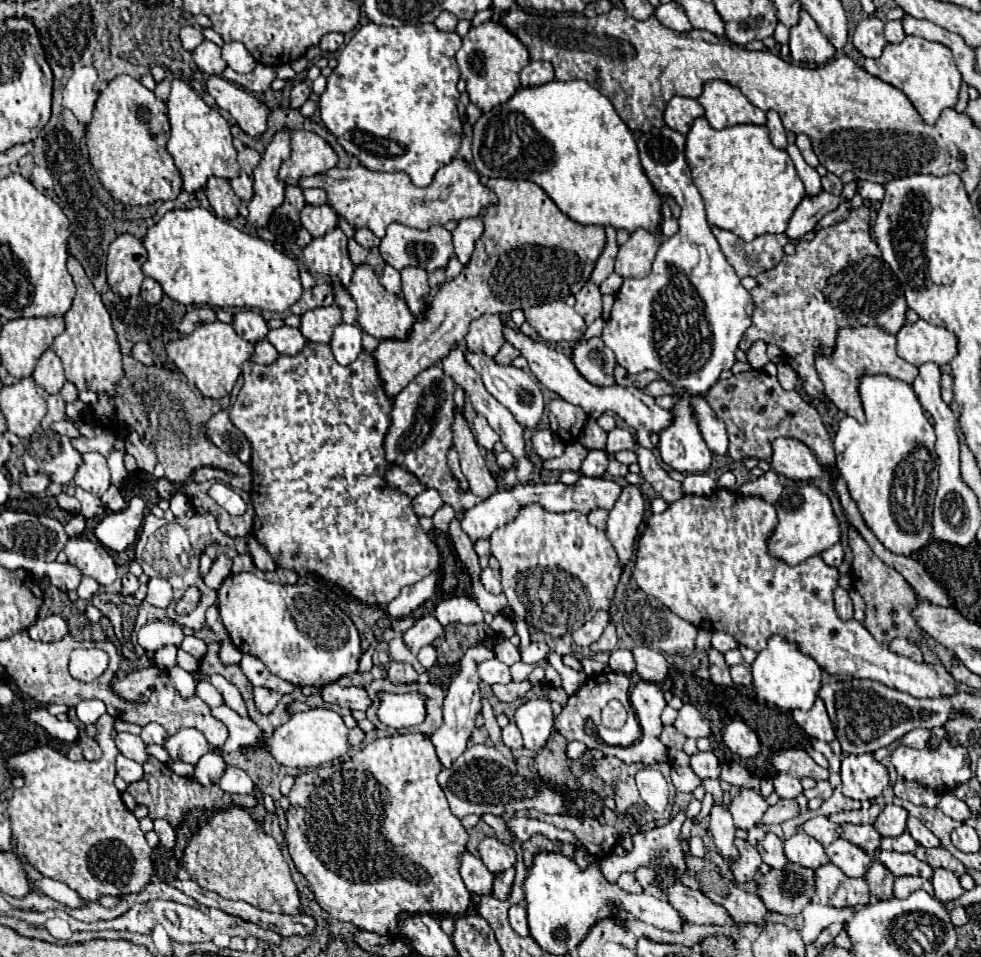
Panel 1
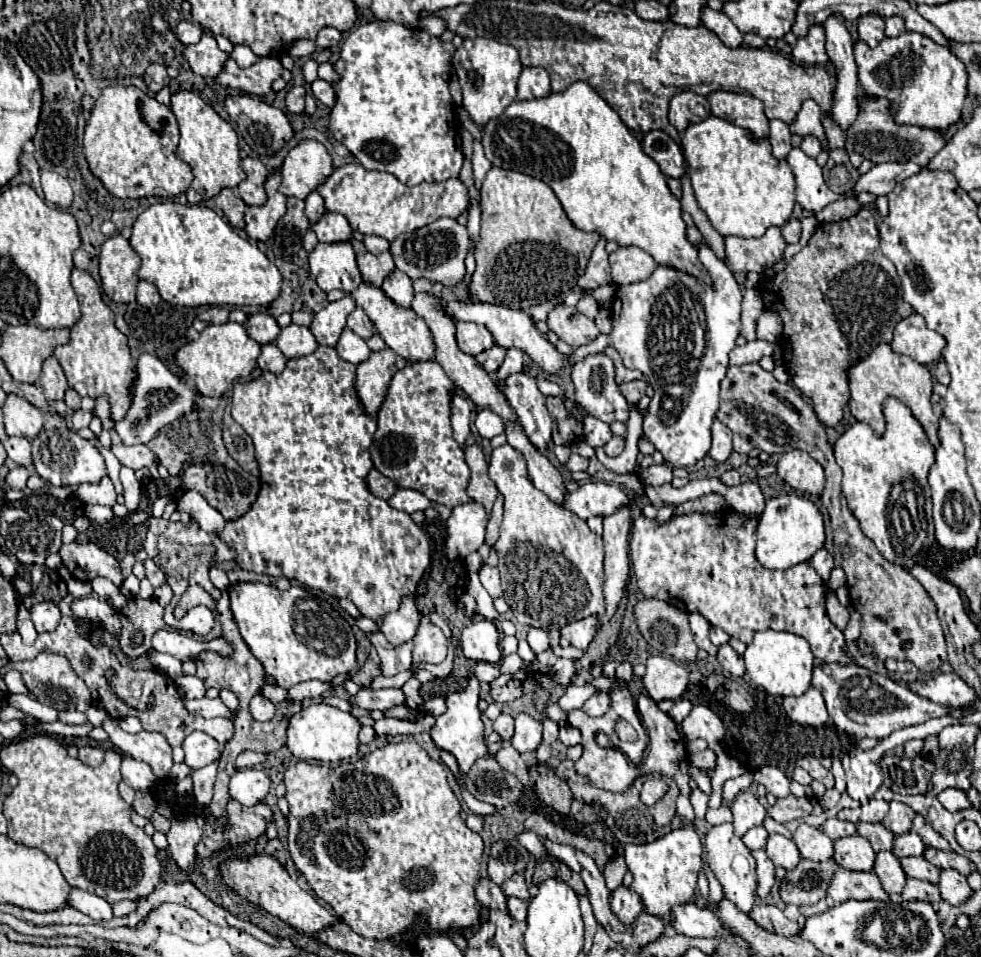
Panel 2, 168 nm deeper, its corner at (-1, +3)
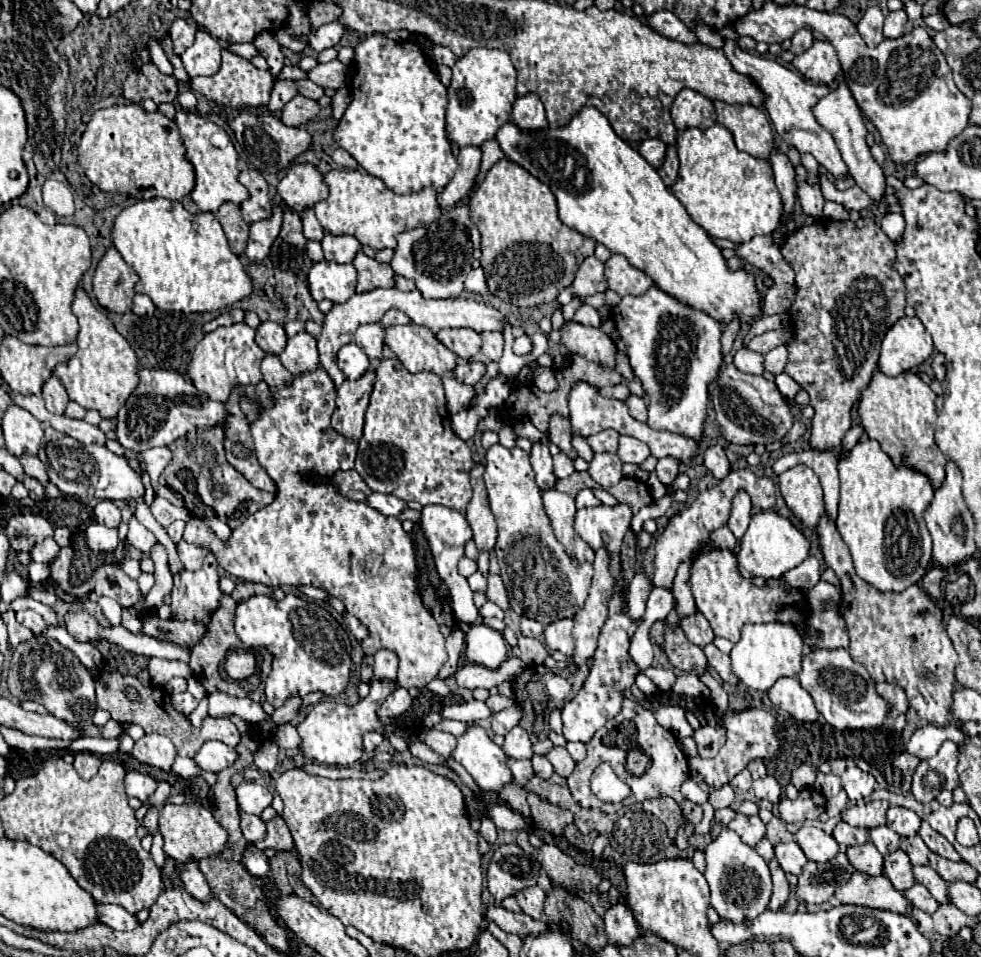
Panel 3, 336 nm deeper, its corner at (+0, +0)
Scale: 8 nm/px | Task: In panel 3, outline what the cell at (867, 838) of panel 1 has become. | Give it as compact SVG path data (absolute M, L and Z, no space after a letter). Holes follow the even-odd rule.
M877 826L877 828L873 828L871 832L871 842L877 846L877 850L885 856L885 854L891 854L891 852L895 852L897 848L899 848L899 836L893 832L893 830L889 830L887 826Z

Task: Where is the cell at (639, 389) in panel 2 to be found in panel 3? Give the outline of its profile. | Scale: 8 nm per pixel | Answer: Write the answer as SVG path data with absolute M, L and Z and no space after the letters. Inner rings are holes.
M621 382L621 384L617 384L617 386L601 388L601 390L599 390L599 394L601 394L601 396L605 396L605 398L617 398L617 400L627 400L627 396L629 396L629 388L625 386L625 382Z

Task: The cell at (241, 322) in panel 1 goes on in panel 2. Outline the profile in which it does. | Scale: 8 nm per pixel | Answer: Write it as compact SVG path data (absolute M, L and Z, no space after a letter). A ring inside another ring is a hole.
M254 313L248 317L248 321L244 323L248 335L258 341L260 345L266 345L266 343L274 343L276 337L278 337L278 323L272 315L268 313Z

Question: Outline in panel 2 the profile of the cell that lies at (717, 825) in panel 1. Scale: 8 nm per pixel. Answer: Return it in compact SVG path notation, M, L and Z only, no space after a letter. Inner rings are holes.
M730 823L716 825L706 833L704 839L706 847L706 861L710 863L716 879L722 883L722 889L730 901L736 903L736 907L744 913L750 913L754 905L754 887L756 887L756 875L754 875L754 857L750 855L750 849L742 843L740 837L734 835L734 829Z

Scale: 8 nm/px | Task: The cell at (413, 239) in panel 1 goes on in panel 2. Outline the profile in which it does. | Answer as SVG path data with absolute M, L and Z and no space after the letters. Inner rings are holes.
M438 219L418 231L406 233L396 237L390 243L390 253L400 271L404 271L412 281L426 277L432 283L440 281L444 285L454 285L458 283L464 273L464 257L468 251L468 231L464 225L460 225L456 219Z

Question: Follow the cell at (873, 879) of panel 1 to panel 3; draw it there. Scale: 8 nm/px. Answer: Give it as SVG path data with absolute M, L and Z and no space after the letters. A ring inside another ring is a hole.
M897 850L897 852L891 852L891 854L885 856L885 876L901 892L915 884L913 864L911 864L909 856L903 850Z

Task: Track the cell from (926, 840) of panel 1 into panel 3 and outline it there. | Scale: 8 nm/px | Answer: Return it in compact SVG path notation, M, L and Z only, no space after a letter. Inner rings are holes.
M927 822L921 824L919 834L921 834L923 842L929 846L931 852L935 852L935 854L939 854L939 856L943 856L947 860L961 860L961 856L957 854L957 850L939 832L935 832Z

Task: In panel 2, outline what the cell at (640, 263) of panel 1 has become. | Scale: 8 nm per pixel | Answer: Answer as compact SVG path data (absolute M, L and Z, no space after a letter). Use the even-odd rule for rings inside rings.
M618 247L610 253L612 279L618 285L628 285L636 281L644 281L656 269L656 261L638 247Z

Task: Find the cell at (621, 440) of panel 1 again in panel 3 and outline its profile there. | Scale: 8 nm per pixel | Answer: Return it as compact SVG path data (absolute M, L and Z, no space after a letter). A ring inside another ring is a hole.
M595 454L595 458L589 462L589 474L601 488L609 488L623 478L621 466L623 464L617 454Z

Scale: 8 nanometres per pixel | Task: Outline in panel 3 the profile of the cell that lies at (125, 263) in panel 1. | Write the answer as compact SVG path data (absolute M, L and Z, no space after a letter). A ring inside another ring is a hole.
M111 246L95 268L93 276L95 298L105 310L123 314L131 308L137 280L139 280L137 272Z

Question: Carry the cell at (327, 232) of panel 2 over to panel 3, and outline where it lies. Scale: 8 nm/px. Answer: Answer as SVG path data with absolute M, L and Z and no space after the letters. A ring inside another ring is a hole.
M325 234L323 238L323 252L325 260L337 262L337 264L351 264L357 252L361 252L361 242L353 236L333 236Z

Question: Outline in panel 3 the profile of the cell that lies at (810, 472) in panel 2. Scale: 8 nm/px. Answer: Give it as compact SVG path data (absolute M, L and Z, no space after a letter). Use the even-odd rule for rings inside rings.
M799 464L779 474L777 480L781 496L793 516L799 520L799 524L803 528L815 530L819 518L825 514L823 490L817 474L809 466Z

